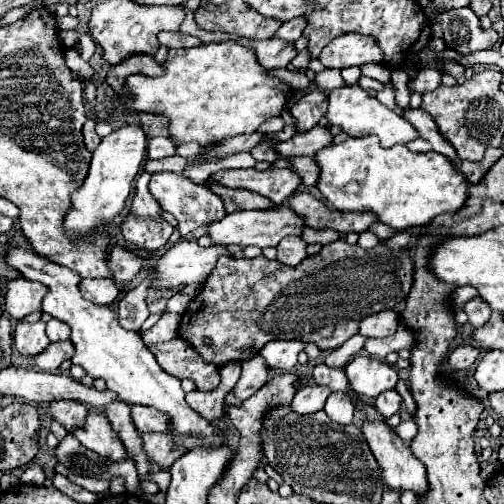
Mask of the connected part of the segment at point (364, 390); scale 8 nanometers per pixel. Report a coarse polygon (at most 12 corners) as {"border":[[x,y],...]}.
{"border":[[369,357],[343,369],[359,395],[375,399],[395,389],[397,369]]}

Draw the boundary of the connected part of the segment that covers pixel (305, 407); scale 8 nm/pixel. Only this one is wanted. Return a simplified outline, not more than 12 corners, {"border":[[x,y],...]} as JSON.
{"border":[[299,389],[291,409],[299,415],[321,411],[331,389]]}

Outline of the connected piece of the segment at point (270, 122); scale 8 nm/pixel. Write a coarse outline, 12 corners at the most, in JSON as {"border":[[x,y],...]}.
{"border":[[281,117],[267,119],[259,131],[277,133],[285,127]]}

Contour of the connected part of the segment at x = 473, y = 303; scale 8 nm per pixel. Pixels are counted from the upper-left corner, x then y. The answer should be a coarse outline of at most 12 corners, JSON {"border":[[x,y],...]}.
{"border":[[481,297],[467,301],[463,311],[473,327],[489,321],[491,307]]}

